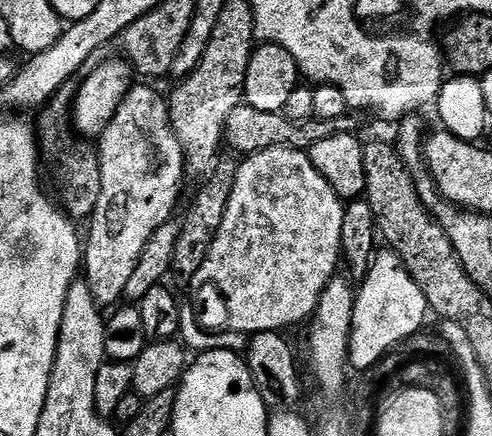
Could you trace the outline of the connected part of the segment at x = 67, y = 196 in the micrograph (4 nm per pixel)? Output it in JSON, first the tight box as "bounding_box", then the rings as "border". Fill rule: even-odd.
{"bounding_box":[38,81,101,222],"border":[[[75,81],[67,83],[44,106],[40,114],[42,115],[40,124],[38,123],[38,143],[45,157],[54,156],[62,196],[60,200],[65,212],[73,221],[81,222],[80,220],[85,221],[96,212],[101,197],[101,164],[99,151],[95,147],[76,148],[72,107],[77,91],[78,86]]]}

